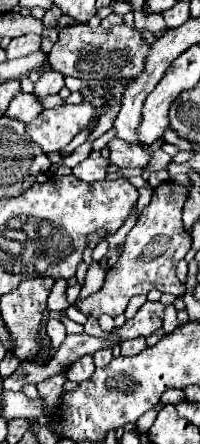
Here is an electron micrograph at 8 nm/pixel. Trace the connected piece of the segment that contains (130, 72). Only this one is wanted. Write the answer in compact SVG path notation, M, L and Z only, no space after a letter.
M78 24L60 32L58 42L48 52L48 64L52 70L74 76L80 80L104 80L104 78L134 78L144 70L144 58L150 44L144 42L138 30L128 26L114 26L104 30L102 26L90 28L88 24Z

